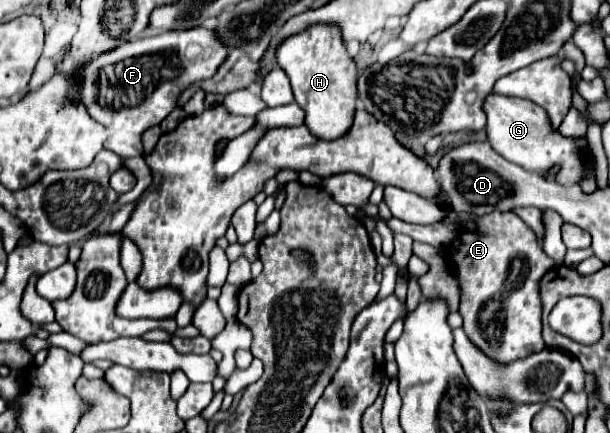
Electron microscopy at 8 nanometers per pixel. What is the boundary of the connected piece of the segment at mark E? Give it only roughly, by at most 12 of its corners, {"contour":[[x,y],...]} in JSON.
{"contour":[[511,211],[457,231],[463,329],[493,359],[545,347],[555,263]]}

